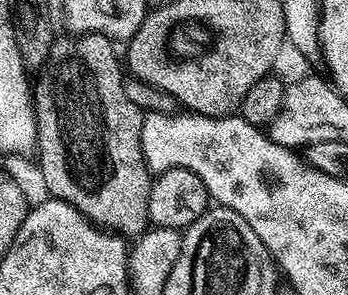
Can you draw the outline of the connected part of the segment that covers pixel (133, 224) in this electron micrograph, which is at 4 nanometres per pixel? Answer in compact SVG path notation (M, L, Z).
M79 33L77 35L59 36L54 45L50 48L50 54L46 60L44 68L41 70L38 85L33 86L32 100L34 103L34 117L38 121L38 140L36 142L36 162L42 168L44 180L47 183L47 191L51 198L68 203L76 207L87 219L103 231L113 231L126 239L137 239L144 233L150 225L148 215L148 199L150 198L150 187L152 184L152 174L150 168L146 166L146 160L142 154L142 119L143 110L139 109L132 99L128 99L126 94L126 81L122 77L123 66L120 64L120 53L116 50L115 42L109 37L99 33Z

